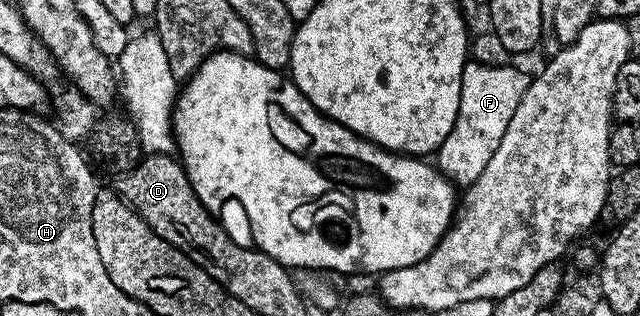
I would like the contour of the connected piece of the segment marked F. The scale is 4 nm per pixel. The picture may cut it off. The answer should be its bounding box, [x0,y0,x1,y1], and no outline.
[435,60,531,188]

